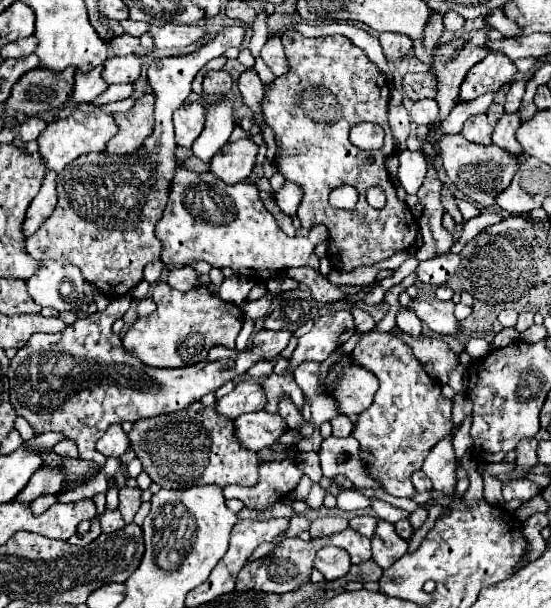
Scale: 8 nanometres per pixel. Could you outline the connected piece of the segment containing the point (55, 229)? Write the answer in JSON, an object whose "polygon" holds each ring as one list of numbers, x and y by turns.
{"polygon":[[226,27,200,51,186,57,156,59,148,67,148,83,156,95,156,125,144,147,130,155,88,153,72,161,58,173,58,205,40,229,26,239,26,251,34,259,68,259,80,267,84,279,98,287,108,299,130,293,142,281,144,265,160,259,162,243,154,235,154,227,164,213,170,181,176,169,172,113,192,93,194,75,214,57,224,55,228,47,240,47,244,27]]}

